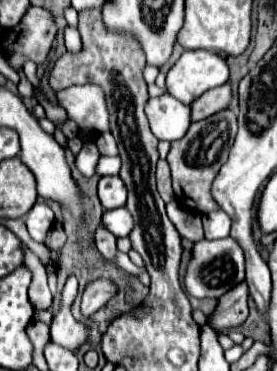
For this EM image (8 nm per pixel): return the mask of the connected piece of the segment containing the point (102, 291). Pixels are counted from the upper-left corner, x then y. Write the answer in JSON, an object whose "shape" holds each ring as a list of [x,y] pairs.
{"shape":[[[97,279],[89,283],[83,293],[83,301],[81,301],[81,315],[85,319],[91,319],[93,313],[115,295],[115,291],[117,287],[109,279]]]}

